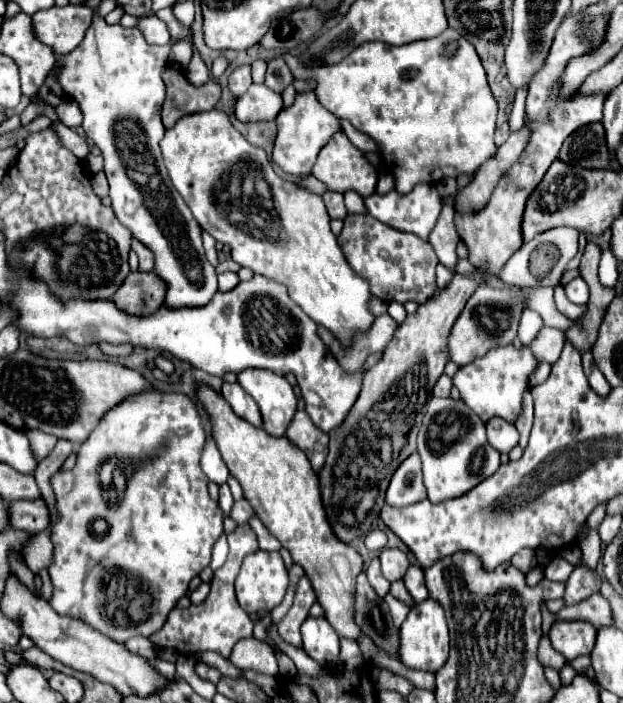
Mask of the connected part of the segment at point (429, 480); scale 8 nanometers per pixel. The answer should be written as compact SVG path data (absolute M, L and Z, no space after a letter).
M450 397L430 399L418 433L418 455L422 461L424 487L432 503L442 503L468 493L500 467L500 453L490 449L482 421L478 421L462 401L454 401Z

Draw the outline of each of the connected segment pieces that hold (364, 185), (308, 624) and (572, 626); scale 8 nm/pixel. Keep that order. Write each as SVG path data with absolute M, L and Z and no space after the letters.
M338 131L332 135L332 139L320 149L318 153L318 161L312 169L312 175L322 181L330 191L356 191L362 197L370 197L376 191L376 183L378 183L378 171L376 167L370 165L370 161L362 155L362 151L358 151L348 137L344 135L344 131Z
M308 617L302 625L304 651L322 667L330 667L338 661L340 637L326 621L326 617Z
M556 621L550 631L550 641L556 651L560 651L566 661L580 655L590 655L596 643L598 629L586 621Z

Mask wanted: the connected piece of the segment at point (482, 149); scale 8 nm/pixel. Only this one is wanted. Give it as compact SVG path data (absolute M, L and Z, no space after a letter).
M446 29L444 33L440 33L434 39L422 39L422 41L414 41L414 43L400 45L400 47L382 45L380 41L372 41L372 43L366 43L366 45L360 45L358 49L354 49L354 53L350 53L350 57L346 57L346 61L342 61L338 65L330 65L330 67L305 67L299 63L295 56L284 49L283 52L279 52L273 58L265 59L265 61L268 63L270 60L280 56L283 57L295 78L314 78L318 81L318 87L316 87L314 93L318 97L318 103L326 111L330 111L336 117L348 119L358 131L370 135L378 143L380 155L382 155L386 167L392 171L392 175L396 179L396 191L400 191L400 193L410 193L410 189L414 189L414 185L418 185L418 183L436 183L436 181L440 181L444 177L458 177L462 173L474 173L496 151L494 127L496 127L498 103L496 103L496 99L494 99L494 95L490 91L490 85L486 81L486 71L484 71L484 67L480 63L480 57L478 57L474 45L468 43L460 33L454 33L454 29Z

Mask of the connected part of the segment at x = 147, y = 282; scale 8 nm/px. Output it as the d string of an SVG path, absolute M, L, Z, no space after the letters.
M132 271L112 299L118 309L130 315L144 317L152 315L164 303L164 295L166 295L166 285L162 285L162 281L154 277L154 273Z

